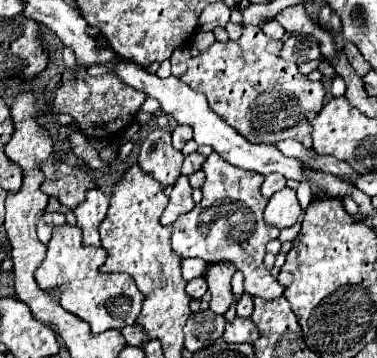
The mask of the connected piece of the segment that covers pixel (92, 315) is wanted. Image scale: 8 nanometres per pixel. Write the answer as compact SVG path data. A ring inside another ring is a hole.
M64 224L54 232L48 254L36 270L38 288L52 292L54 300L68 310L70 314L78 316L80 320L88 322L90 328L100 334L106 330L122 330L124 326L132 326L140 312L142 294L136 290L134 280L126 274L100 274L100 266L106 260L104 248L82 246L82 230L78 226Z

